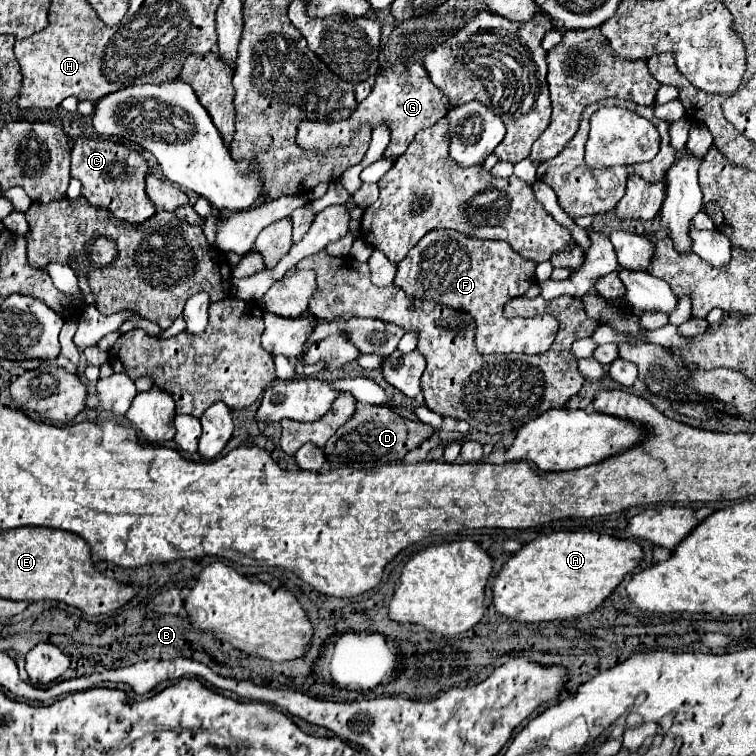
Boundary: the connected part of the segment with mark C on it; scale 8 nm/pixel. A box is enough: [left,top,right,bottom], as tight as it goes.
[71,137,157,223]

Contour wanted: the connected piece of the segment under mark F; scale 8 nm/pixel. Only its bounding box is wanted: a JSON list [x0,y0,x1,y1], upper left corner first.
[395,229,559,355]

